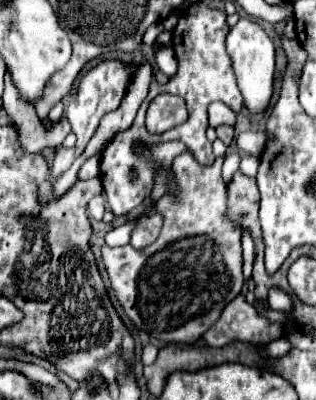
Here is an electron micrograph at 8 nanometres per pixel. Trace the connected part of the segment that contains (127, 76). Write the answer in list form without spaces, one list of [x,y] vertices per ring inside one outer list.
[[[103,60],[103,62],[99,62],[97,66],[93,66],[93,68],[89,68],[85,72],[85,76],[79,82],[79,88],[77,88],[75,96],[71,96],[71,100],[67,104],[67,110],[65,110],[65,116],[71,122],[71,128],[73,128],[73,132],[77,136],[77,144],[73,148],[59,148],[57,150],[53,166],[51,166],[53,178],[63,174],[73,164],[73,160],[85,150],[85,144],[91,140],[93,132],[97,130],[99,120],[107,112],[113,112],[113,110],[119,108],[119,104],[121,104],[121,100],[123,100],[123,96],[127,92],[127,86],[131,82],[131,76],[133,76],[131,64],[127,64],[123,60]]]

